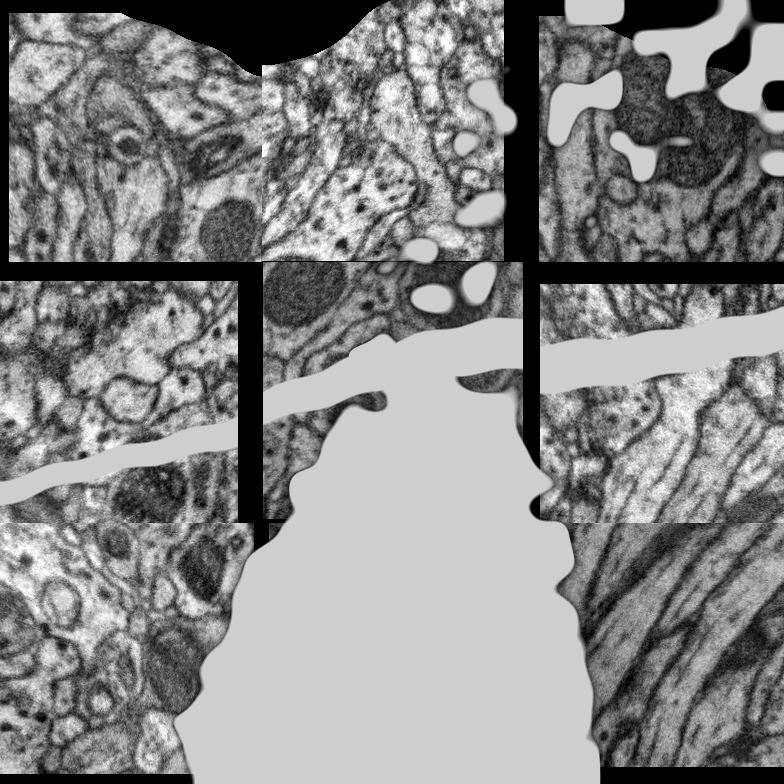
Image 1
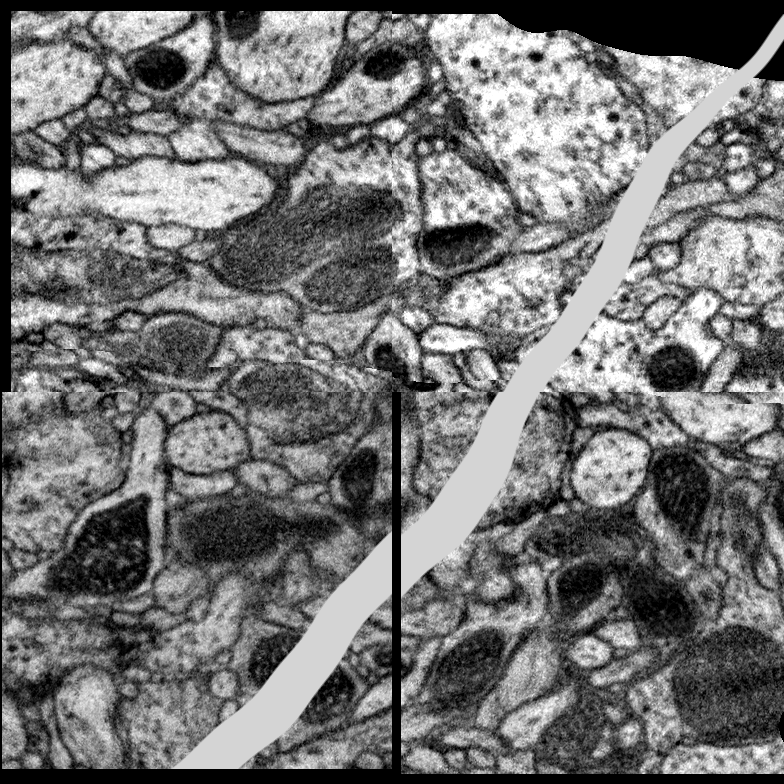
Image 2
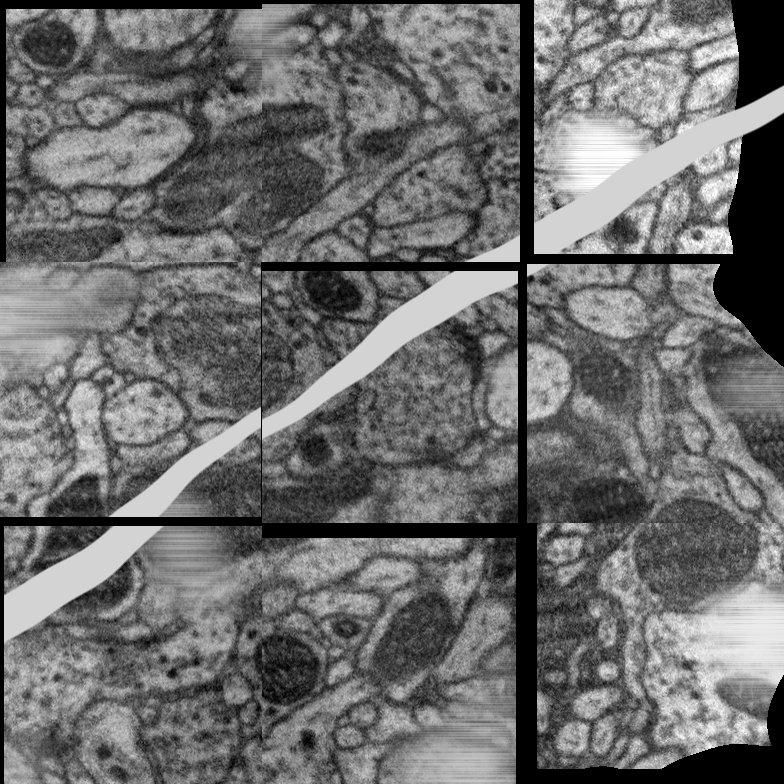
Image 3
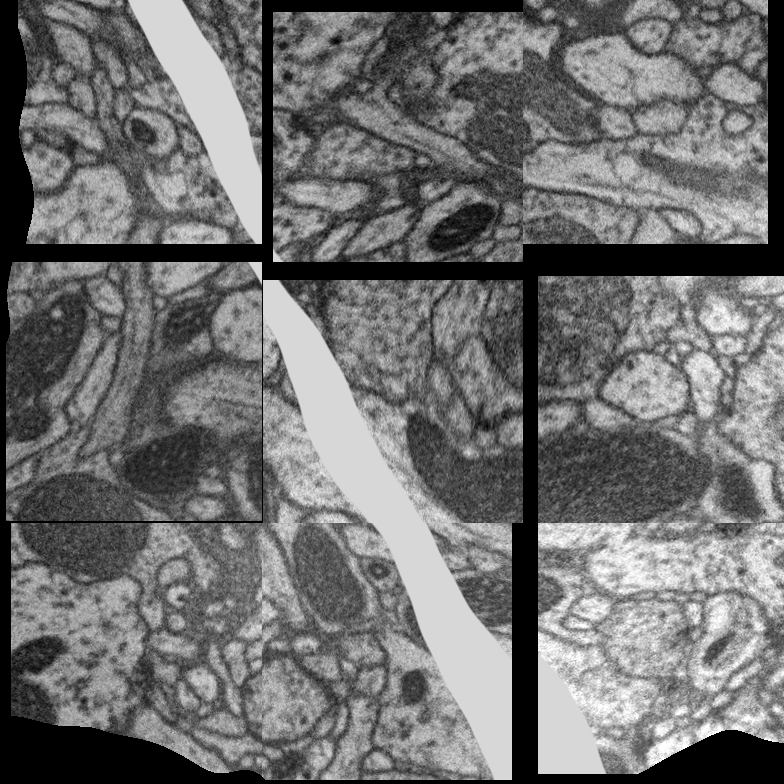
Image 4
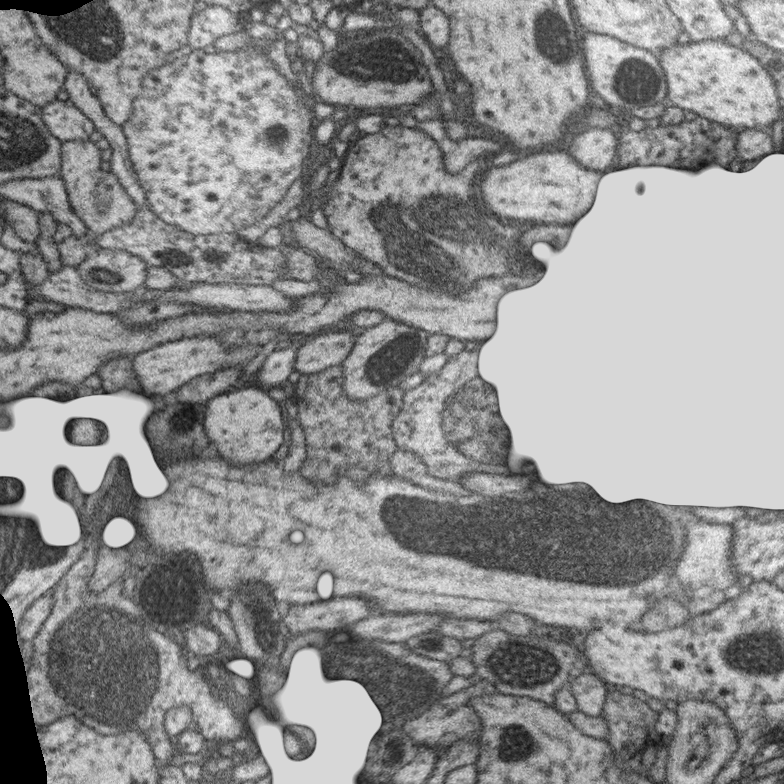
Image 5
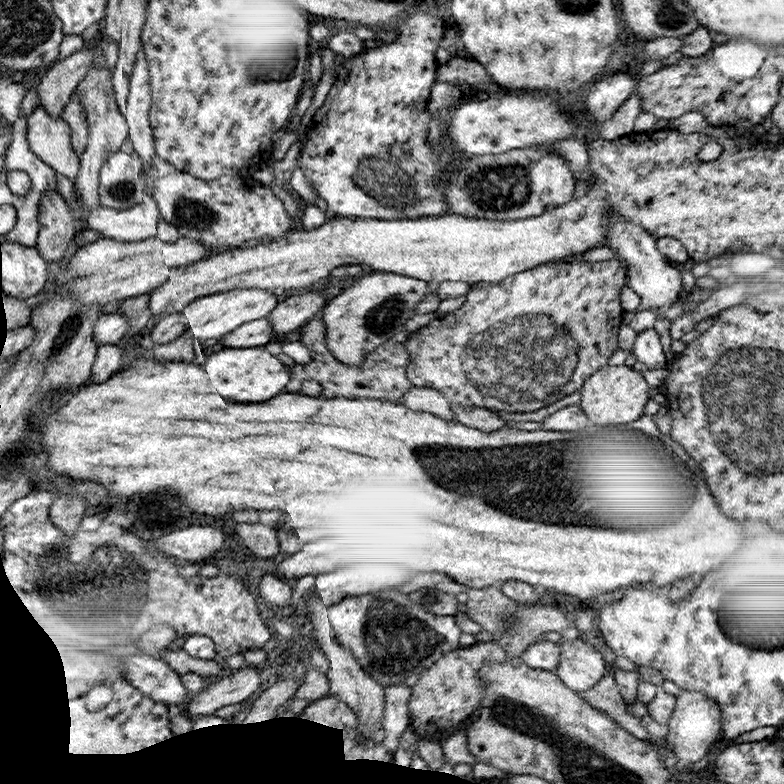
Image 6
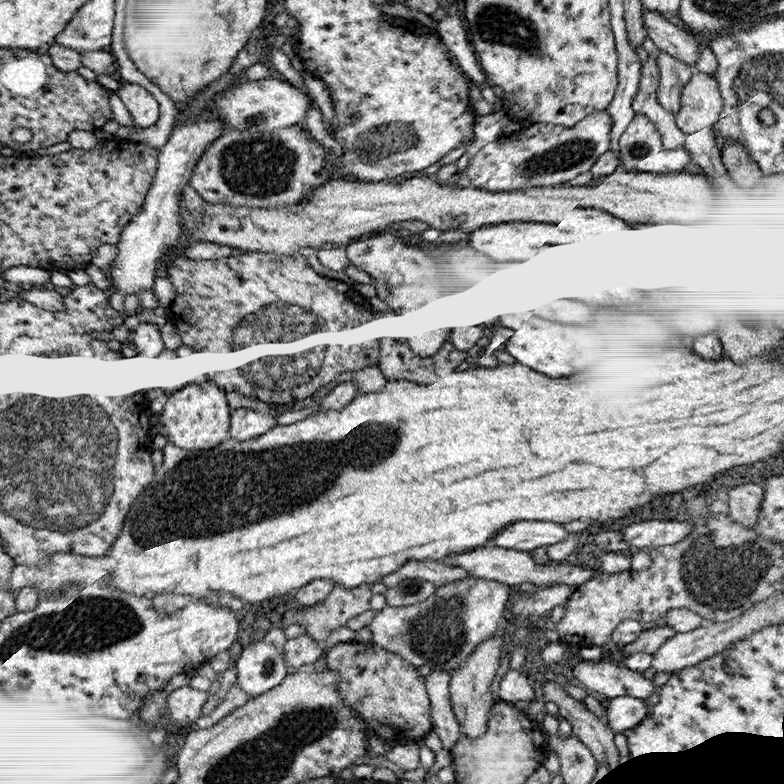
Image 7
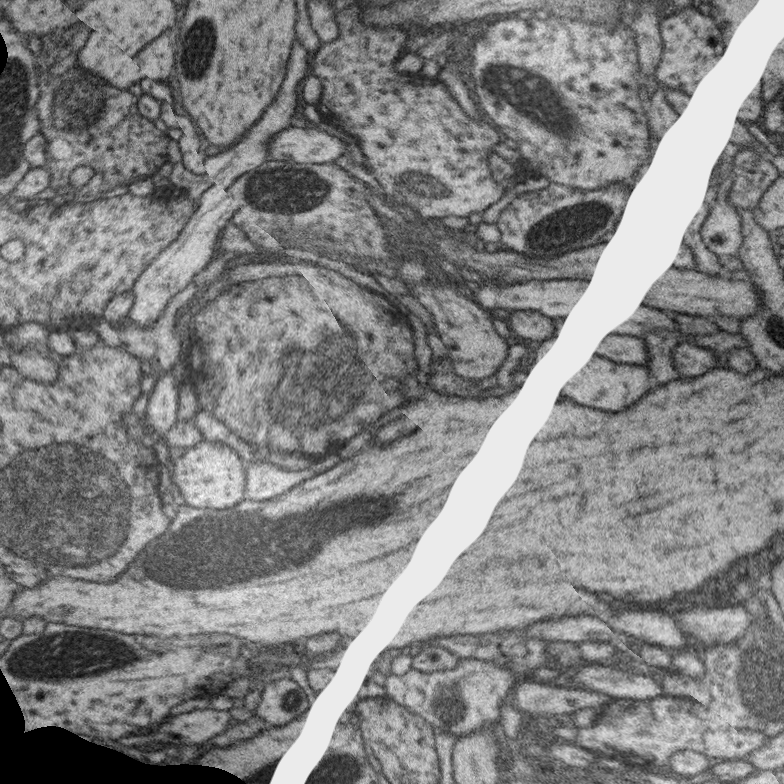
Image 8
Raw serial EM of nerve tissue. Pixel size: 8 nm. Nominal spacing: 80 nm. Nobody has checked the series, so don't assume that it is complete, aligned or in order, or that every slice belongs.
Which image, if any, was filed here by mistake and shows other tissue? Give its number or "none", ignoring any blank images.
1

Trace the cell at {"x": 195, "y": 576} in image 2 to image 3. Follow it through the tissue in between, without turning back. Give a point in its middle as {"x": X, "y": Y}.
{"x": 157, "y": 608}

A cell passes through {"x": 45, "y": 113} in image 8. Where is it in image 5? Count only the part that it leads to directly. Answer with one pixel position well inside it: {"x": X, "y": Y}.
{"x": 702, "y": 146}

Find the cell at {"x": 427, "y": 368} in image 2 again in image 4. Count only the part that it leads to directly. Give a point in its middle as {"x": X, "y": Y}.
{"x": 384, "y": 230}

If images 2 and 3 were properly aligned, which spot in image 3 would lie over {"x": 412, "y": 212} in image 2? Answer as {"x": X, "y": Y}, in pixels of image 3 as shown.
{"x": 325, "y": 117}

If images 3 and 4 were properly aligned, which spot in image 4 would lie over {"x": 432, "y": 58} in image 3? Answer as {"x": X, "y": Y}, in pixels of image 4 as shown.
{"x": 348, "y": 29}

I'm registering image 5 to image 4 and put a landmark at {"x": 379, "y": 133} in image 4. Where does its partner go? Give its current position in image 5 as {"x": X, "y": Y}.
{"x": 315, "y": 253}

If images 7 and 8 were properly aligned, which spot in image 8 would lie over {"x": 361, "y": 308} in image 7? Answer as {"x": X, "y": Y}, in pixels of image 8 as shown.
{"x": 408, "y": 334}

